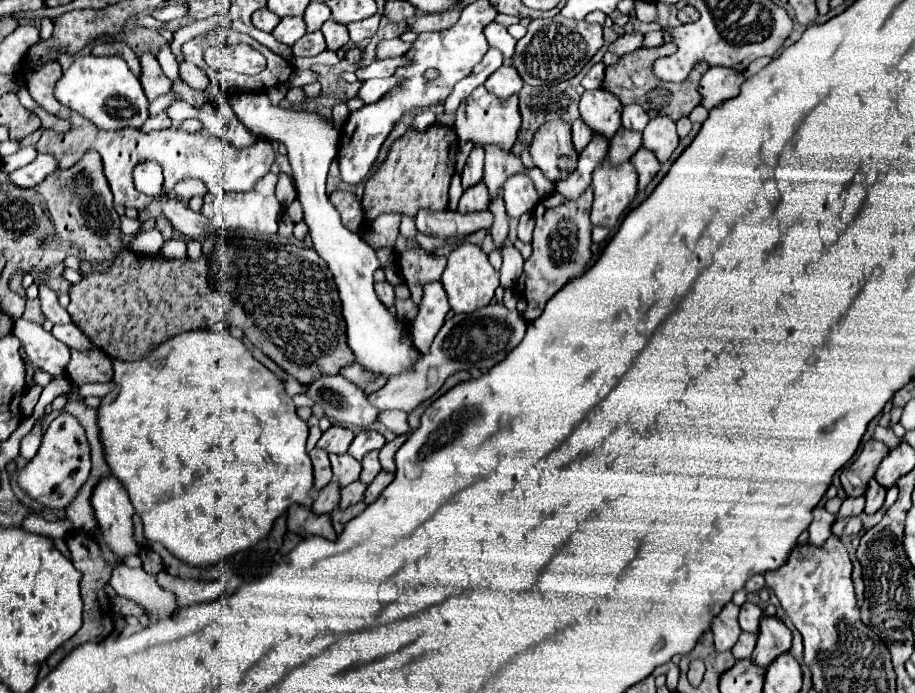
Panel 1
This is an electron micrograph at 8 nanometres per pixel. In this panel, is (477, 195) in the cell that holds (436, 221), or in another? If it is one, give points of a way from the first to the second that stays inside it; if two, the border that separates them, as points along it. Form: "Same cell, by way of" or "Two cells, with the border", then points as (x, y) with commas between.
Two cells, with the border (457, 211), (461, 212), (462, 214), (467, 214), (489, 209)

